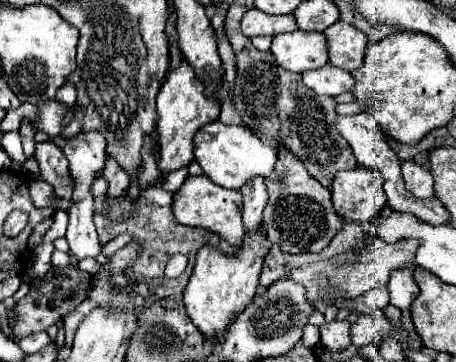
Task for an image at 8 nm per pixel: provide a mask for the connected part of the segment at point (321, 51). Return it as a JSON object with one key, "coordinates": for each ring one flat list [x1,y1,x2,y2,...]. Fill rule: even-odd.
{"coordinates":[[294,30,278,34,272,40,270,52,282,68,298,74,328,64,326,36,322,32]]}

